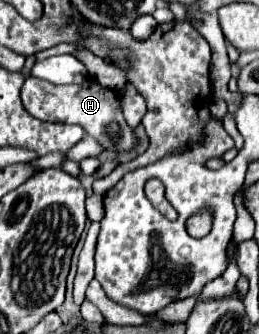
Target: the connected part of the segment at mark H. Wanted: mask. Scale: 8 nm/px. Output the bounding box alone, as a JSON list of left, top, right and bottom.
[21,76,137,150]

